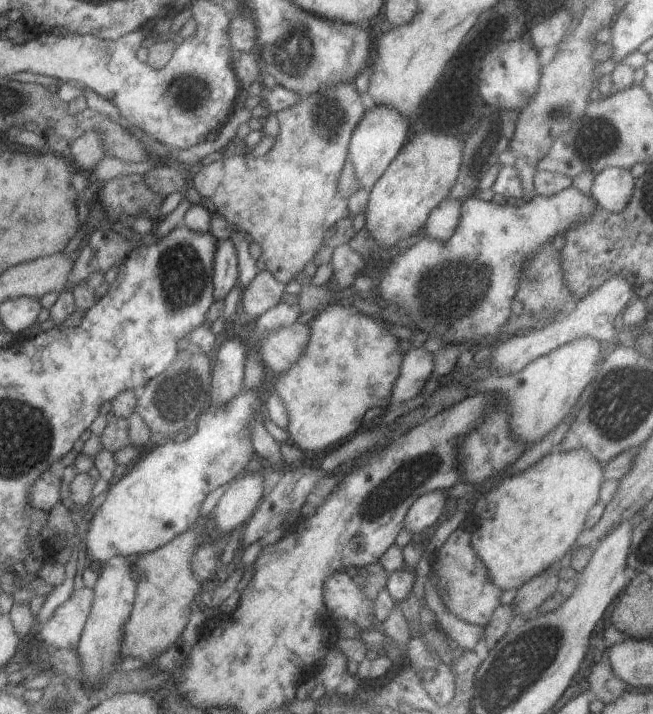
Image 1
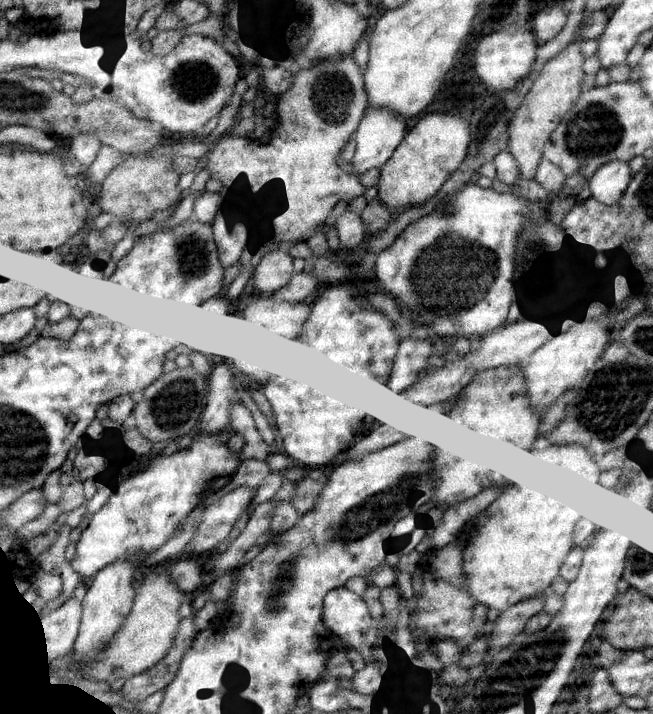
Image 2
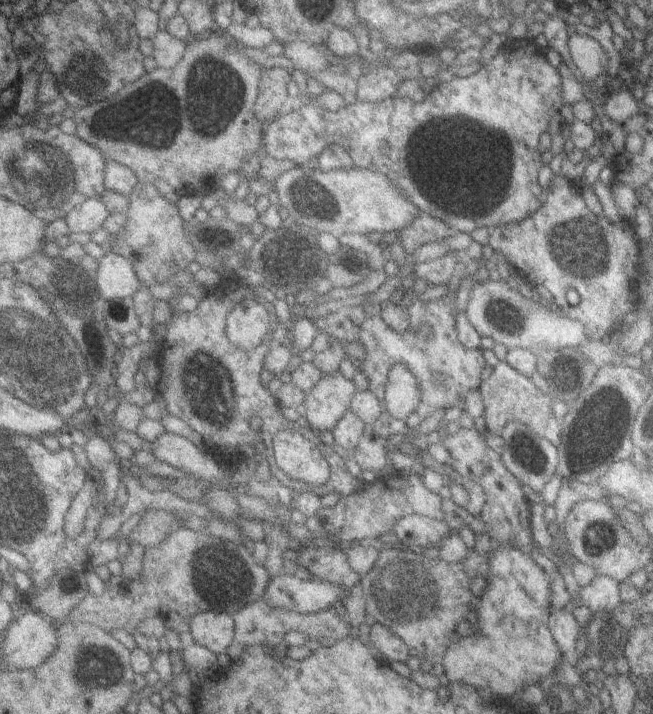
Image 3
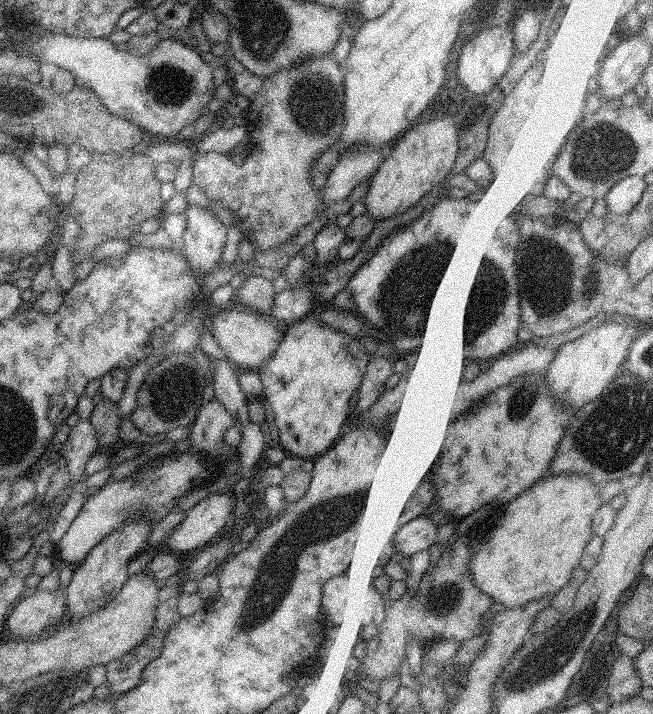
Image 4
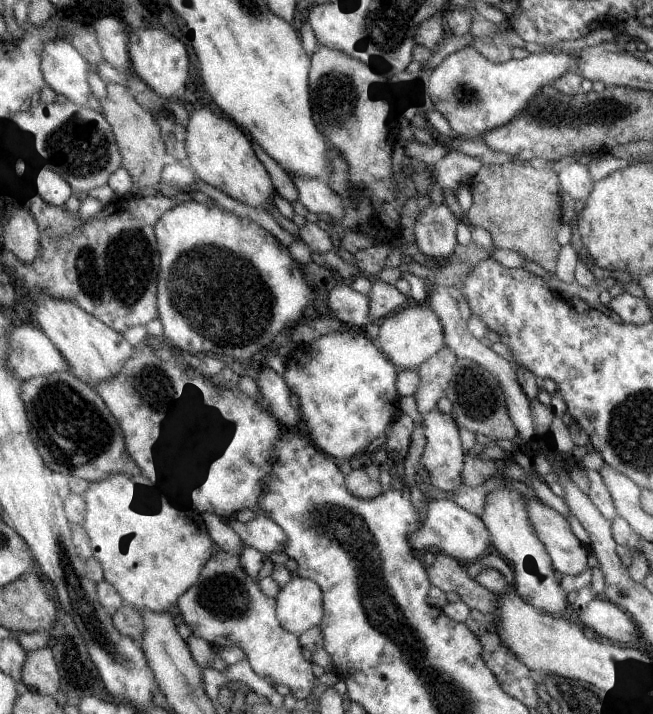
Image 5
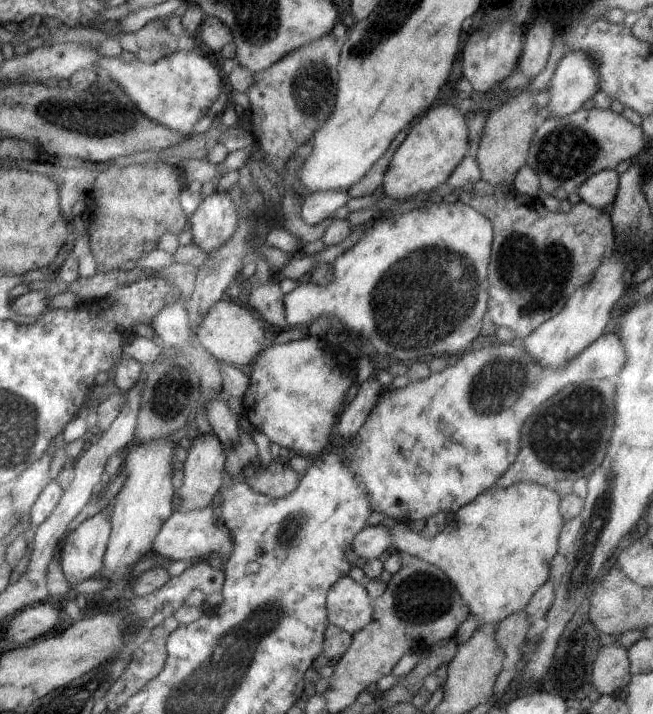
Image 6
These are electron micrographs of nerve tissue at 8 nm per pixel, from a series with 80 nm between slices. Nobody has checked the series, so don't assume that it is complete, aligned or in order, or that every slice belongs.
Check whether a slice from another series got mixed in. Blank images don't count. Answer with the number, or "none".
3

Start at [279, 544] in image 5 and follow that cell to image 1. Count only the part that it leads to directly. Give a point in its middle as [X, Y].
[423, 515]

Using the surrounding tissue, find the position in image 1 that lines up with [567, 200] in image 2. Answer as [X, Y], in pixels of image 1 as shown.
[565, 206]

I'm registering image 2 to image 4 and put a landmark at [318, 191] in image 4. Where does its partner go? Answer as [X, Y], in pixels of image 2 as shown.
[335, 172]

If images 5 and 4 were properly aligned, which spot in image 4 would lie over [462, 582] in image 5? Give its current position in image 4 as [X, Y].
[179, 577]

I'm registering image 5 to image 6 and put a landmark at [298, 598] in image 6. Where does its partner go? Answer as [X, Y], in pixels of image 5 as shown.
[354, 598]

